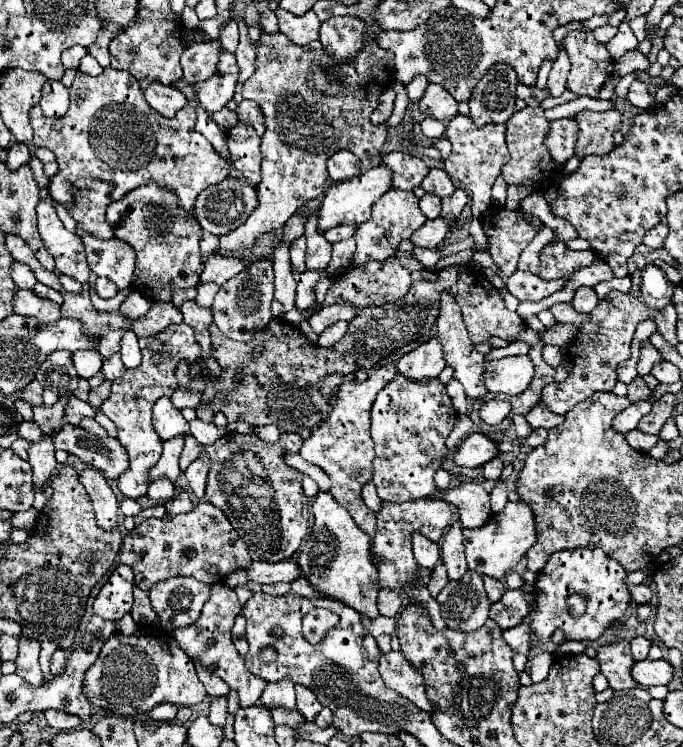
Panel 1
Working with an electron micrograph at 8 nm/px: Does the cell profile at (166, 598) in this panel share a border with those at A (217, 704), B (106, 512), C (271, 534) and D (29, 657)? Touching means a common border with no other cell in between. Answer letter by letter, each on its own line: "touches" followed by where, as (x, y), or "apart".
A: apart
B: apart
C: apart
D: apart

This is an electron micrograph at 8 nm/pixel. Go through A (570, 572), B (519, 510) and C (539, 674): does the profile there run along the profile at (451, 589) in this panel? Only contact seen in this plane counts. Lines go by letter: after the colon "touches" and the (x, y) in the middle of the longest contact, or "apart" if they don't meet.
A: apart
B: touches (474, 571)
C: apart

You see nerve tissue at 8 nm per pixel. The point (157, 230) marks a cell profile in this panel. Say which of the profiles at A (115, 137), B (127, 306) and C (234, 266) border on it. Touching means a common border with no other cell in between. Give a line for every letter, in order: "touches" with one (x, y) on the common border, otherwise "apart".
A: touches (142, 185)
B: touches (142, 295)
C: touches (202, 270)

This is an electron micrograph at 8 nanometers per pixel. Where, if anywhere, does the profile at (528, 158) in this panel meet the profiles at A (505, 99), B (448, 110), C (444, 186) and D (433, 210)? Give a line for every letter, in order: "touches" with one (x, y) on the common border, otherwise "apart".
A: touches (509, 117)
B: apart
C: apart
D: apart

